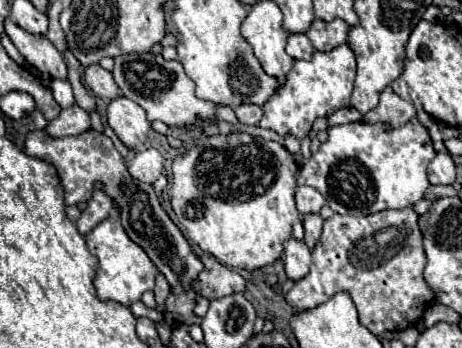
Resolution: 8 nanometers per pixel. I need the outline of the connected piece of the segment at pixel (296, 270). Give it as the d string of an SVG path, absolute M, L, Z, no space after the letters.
M289 238L285 244L285 272L291 280L301 280L309 274L311 250L305 246L305 240Z

